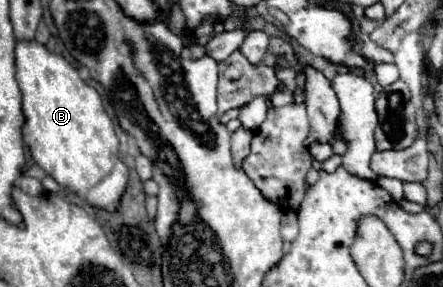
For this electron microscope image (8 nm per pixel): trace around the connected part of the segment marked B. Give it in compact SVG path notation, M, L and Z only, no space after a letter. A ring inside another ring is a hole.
M18 41L16 43L16 81L20 85L20 91L22 91L22 111L24 111L24 117L26 117L26 123L22 127L22 133L24 133L24 141L28 143L30 147L30 153L32 153L32 159L62 187L66 187L68 191L80 195L84 201L88 201L92 207L98 207L98 209L106 209L106 211L112 211L112 207L116 207L116 203L120 203L120 195L124 195L124 187L128 185L128 167L120 161L118 157L118 137L114 133L114 125L112 125L112 119L106 115L104 111L104 105L102 105L102 99L98 95L98 91L94 87L90 87L88 83L84 83L76 71L76 67L72 67L62 55L58 53L50 53L44 45L36 43L36 41Z

